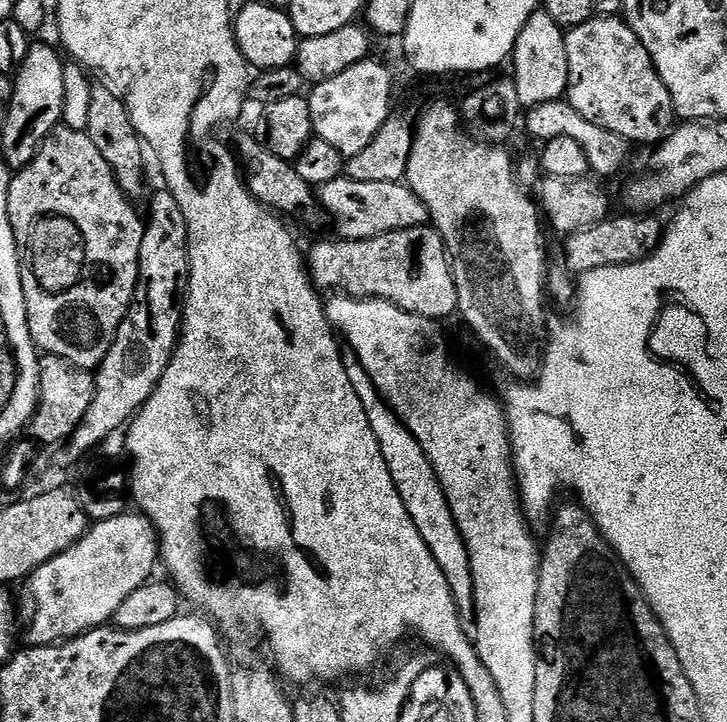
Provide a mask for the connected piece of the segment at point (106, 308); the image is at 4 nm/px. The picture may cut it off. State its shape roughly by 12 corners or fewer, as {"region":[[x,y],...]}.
{"region":[[55,128],[8,217],[41,353],[99,368],[145,221]]}

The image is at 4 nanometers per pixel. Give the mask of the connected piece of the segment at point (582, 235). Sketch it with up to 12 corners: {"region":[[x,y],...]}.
{"region":[[652,214],[613,215],[564,243],[573,277],[646,258],[664,237]]}

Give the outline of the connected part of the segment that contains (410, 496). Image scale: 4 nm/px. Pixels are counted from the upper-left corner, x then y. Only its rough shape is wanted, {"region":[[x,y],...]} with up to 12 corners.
{"region":[[350,347],[342,362],[398,496],[465,615],[469,551],[421,444]]}

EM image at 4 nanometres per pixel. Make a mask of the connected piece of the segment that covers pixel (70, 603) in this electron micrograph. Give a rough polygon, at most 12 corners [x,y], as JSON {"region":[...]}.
{"region":[[143,514],[105,515],[18,592],[25,645],[105,627],[153,579]]}

